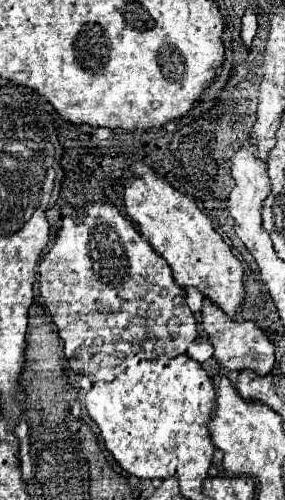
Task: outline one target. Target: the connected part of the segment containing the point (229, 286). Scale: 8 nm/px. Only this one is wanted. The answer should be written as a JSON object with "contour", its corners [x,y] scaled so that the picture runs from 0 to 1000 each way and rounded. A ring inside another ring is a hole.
{"contour":[[[516,332],[509,348],[460,350],[491,356],[463,356],[435,384],[435,416],[442,428],[463,436],[463,444],[484,452],[491,468],[526,484],[526,492],[596,528],[604,552],[632,576],[695,576],[723,596],[737,596],[758,612],[772,612],[800,632],[828,636],[842,624],[842,612],[856,604],[863,580],[849,564],[849,532],[835,516],[814,508],[807,492],[779,480],[779,472],[744,456],[744,444],[723,436],[723,428],[688,412],[688,404],[632,384],[618,384],[582,360],[540,348],[540,340]]]}

